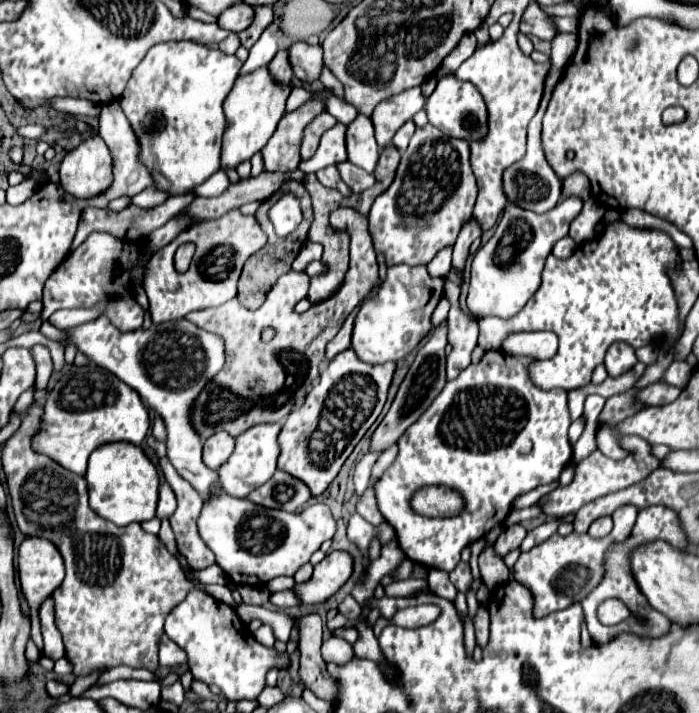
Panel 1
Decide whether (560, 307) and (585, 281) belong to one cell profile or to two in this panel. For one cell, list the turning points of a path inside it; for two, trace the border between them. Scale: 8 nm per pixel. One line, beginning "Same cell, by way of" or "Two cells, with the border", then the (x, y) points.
Same cell, by way of (559, 292), (576, 278)

